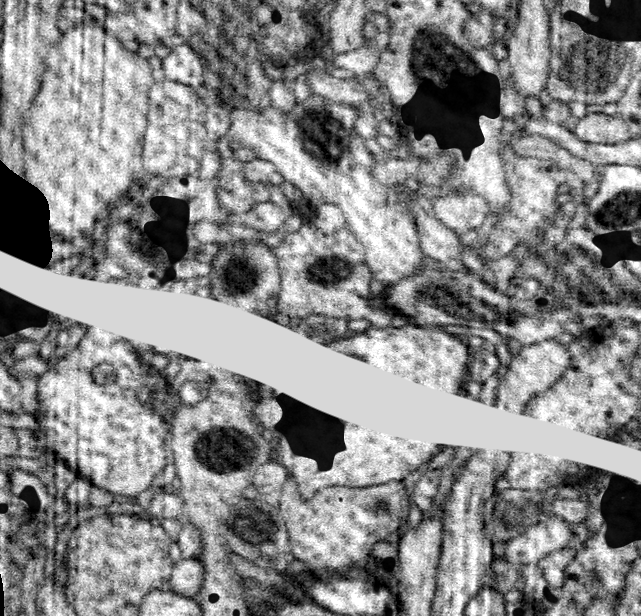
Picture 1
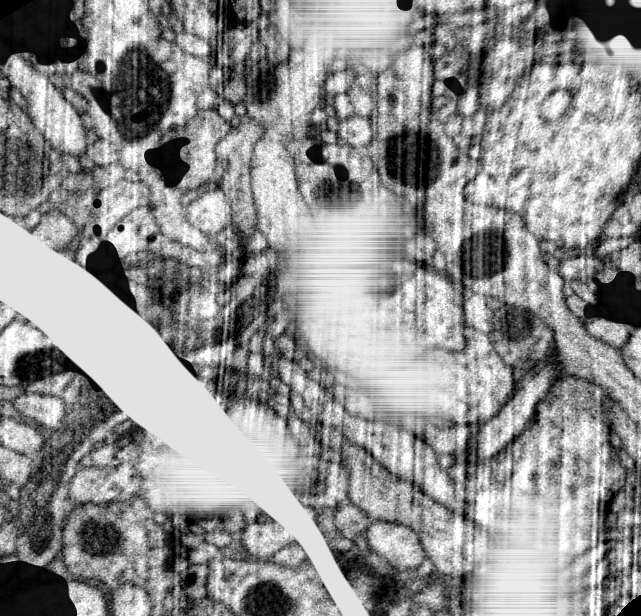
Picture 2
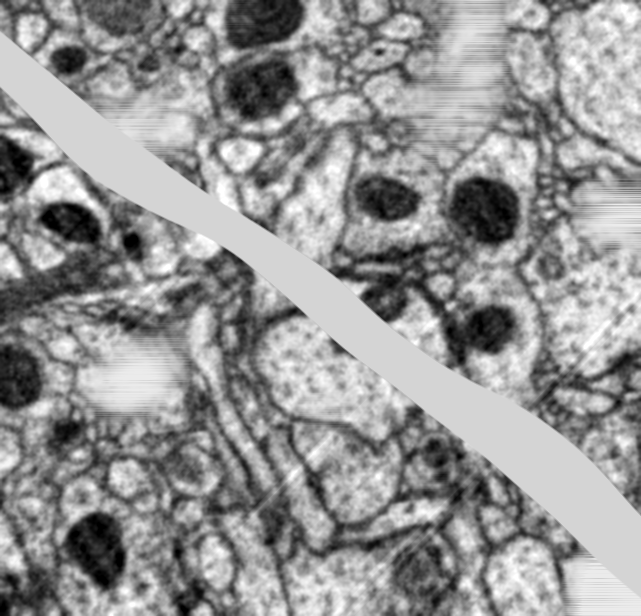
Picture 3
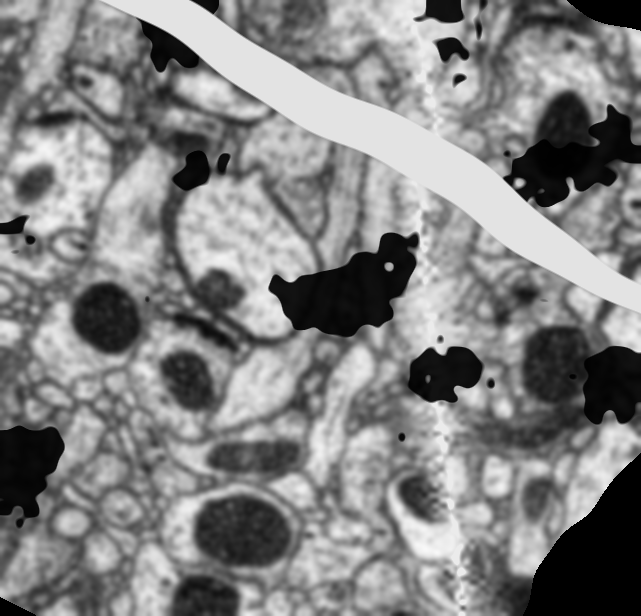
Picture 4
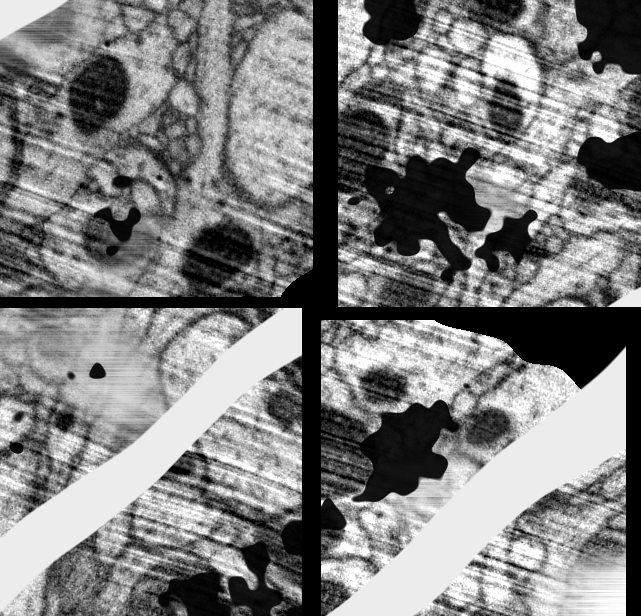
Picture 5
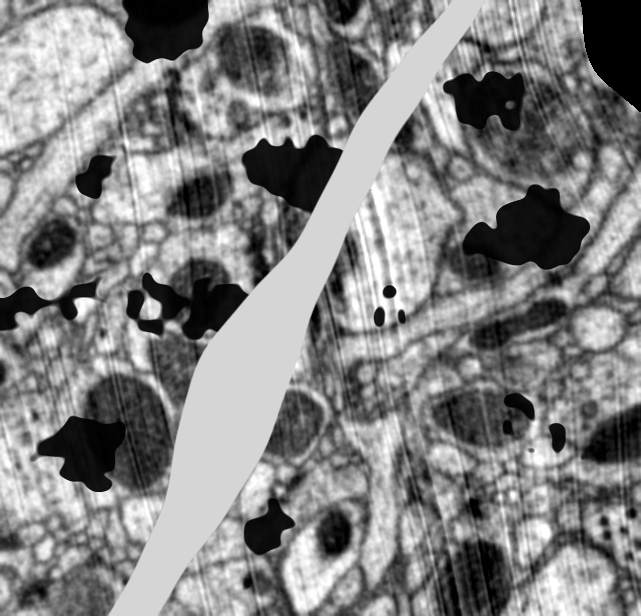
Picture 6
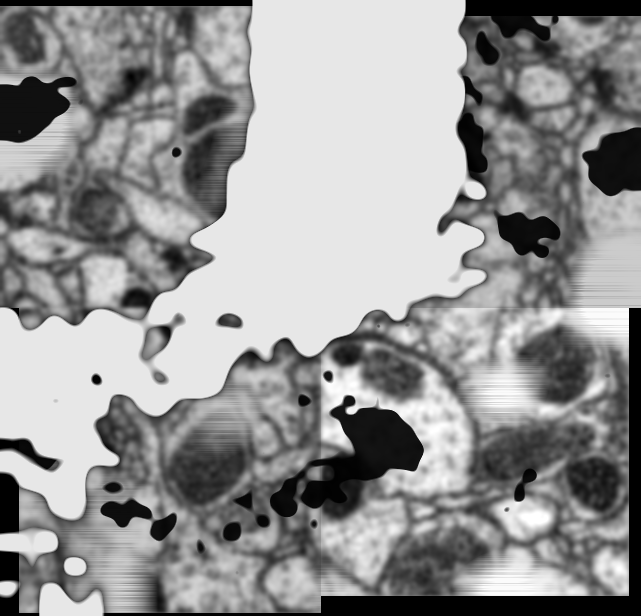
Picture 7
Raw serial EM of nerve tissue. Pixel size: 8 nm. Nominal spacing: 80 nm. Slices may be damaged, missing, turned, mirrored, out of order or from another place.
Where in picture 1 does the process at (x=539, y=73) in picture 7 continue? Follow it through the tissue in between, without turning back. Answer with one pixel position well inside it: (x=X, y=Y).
(x=183, y=67)

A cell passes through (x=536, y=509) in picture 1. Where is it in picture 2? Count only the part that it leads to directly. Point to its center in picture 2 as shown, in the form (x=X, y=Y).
(x=308, y=480)

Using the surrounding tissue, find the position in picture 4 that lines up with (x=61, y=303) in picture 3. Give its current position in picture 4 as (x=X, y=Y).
(x=465, y=420)

